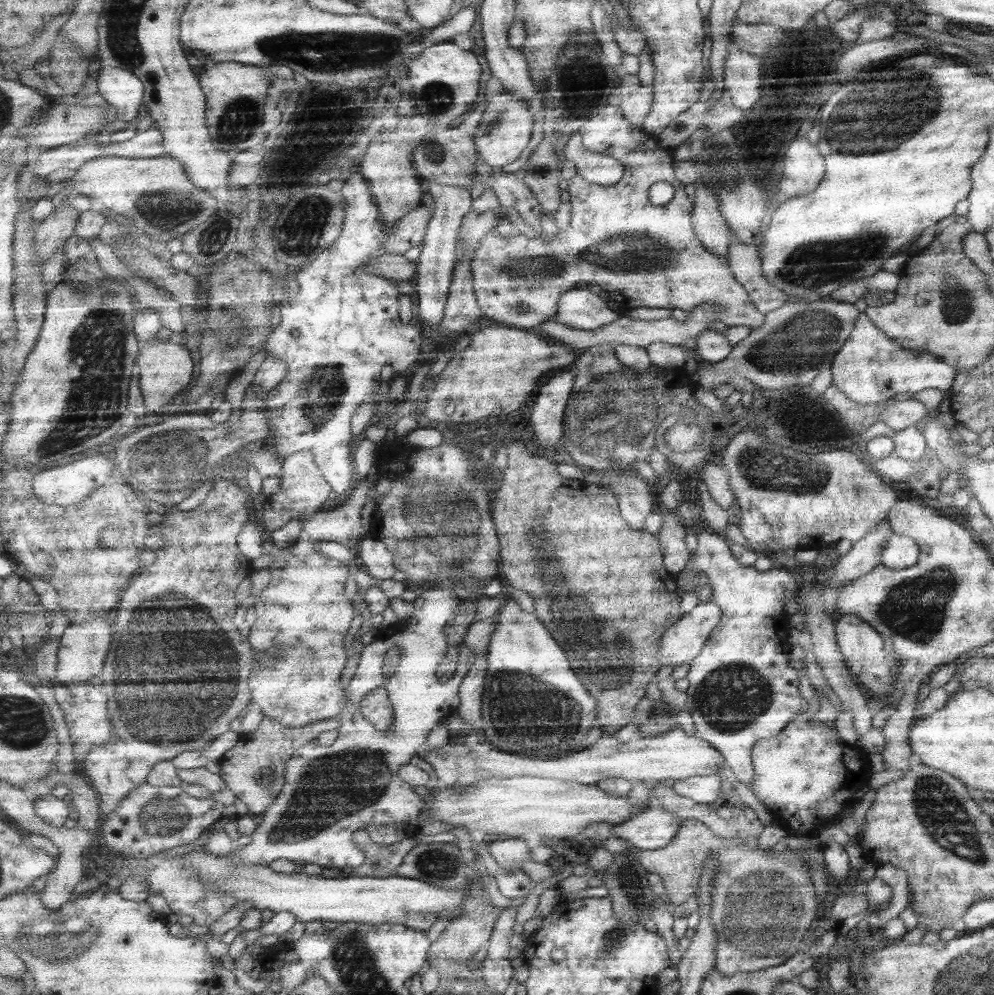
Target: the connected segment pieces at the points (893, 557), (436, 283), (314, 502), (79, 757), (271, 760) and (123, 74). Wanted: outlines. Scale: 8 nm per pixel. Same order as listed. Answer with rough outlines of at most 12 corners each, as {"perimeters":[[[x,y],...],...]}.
{"perimeters":[[[891,534],[881,552],[885,570],[903,570],[917,562],[919,546]],[[429,184],[435,202],[417,260],[419,320],[441,326],[473,194]],[[311,450],[283,462],[263,504],[267,532],[307,520],[333,496]],[[57,684],[75,762],[111,740],[107,694]],[[265,718],[219,760],[249,814],[273,808],[287,764],[339,718],[287,728]],[[101,68],[99,94],[135,124],[147,88],[125,68]]]}

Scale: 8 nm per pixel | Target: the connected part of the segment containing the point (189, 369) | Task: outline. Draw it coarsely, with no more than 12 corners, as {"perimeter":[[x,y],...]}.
{"perimeter":[[175,338],[141,342],[137,374],[149,414],[195,378]]}

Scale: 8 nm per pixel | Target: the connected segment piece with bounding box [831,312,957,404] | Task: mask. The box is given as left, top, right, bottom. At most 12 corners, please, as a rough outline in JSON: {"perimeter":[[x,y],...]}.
{"perimeter":[[863,312],[831,362],[857,404],[945,392],[957,370],[917,356]]}

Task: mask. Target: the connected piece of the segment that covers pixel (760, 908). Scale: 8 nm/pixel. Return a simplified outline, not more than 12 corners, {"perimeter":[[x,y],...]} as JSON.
{"perimeter":[[683,820],[639,852],[673,906],[699,900],[725,976],[785,964],[819,904],[791,850]]}

